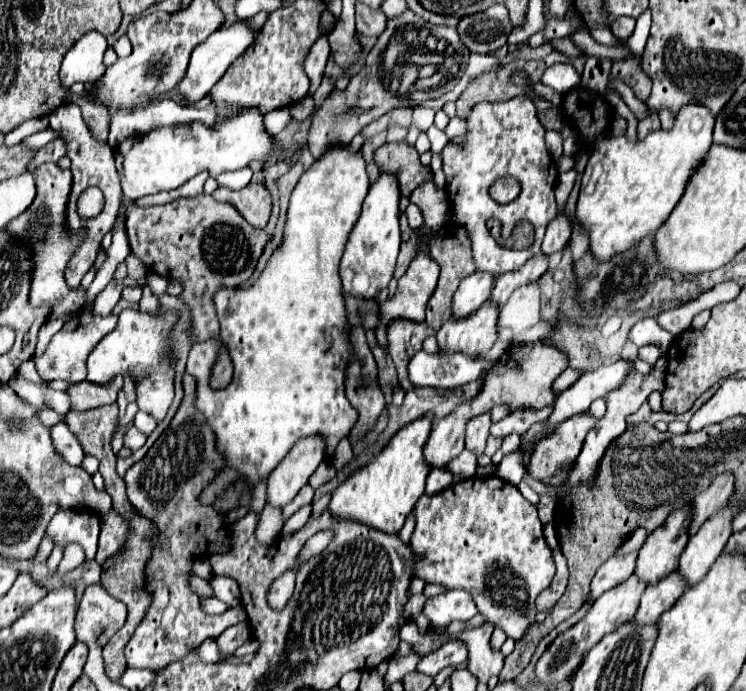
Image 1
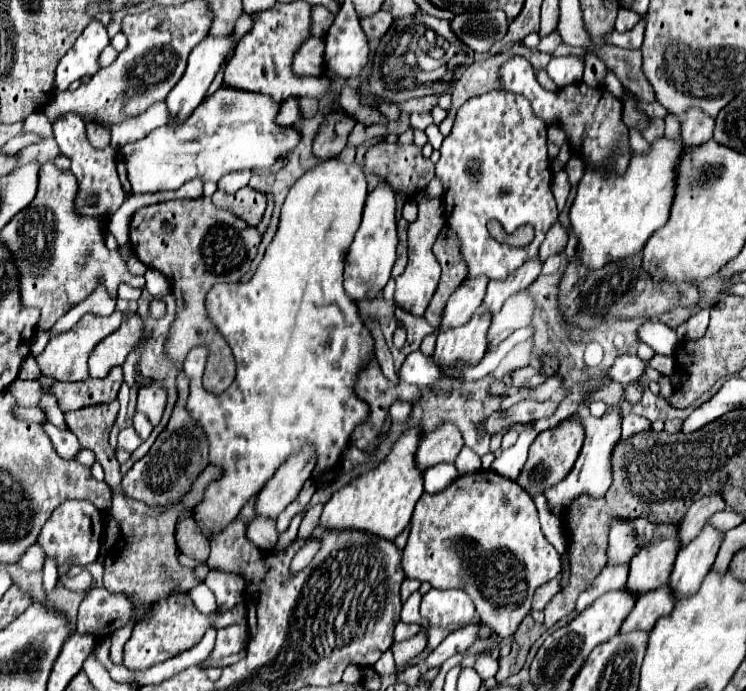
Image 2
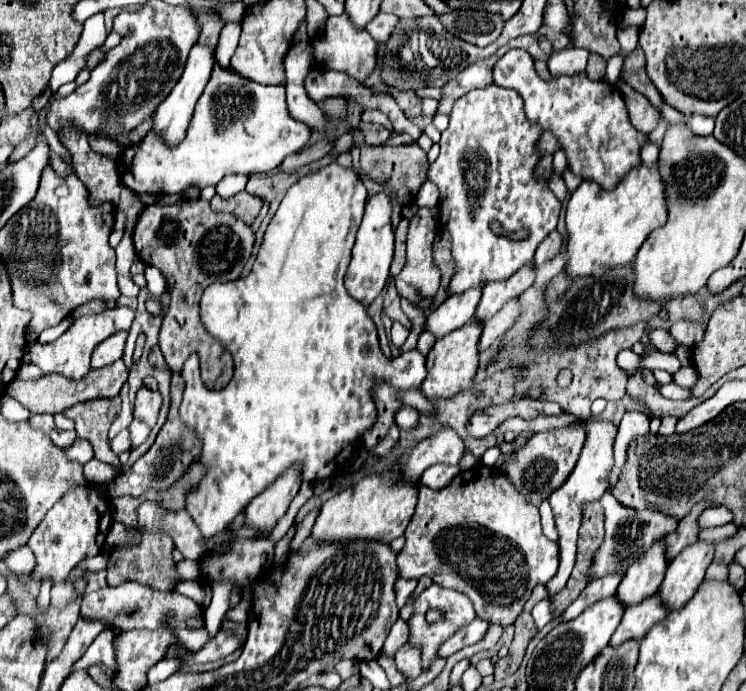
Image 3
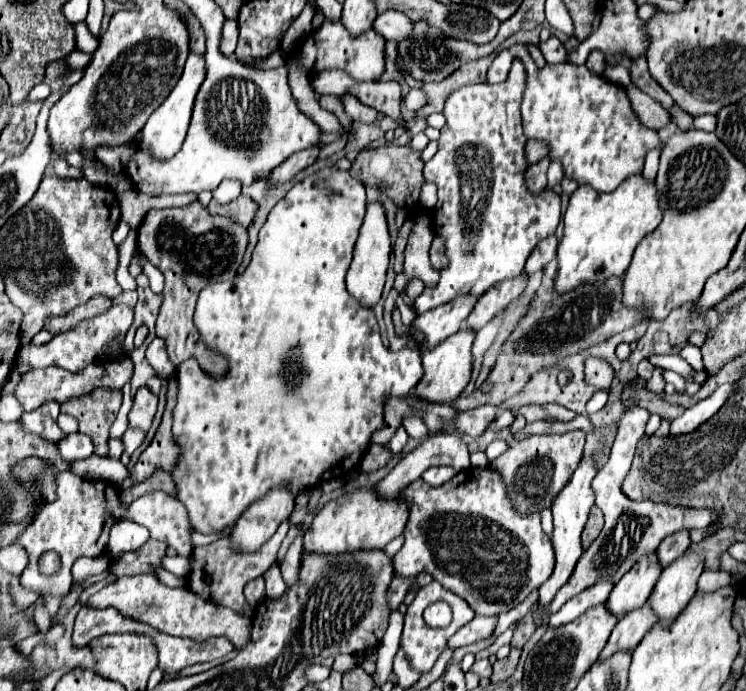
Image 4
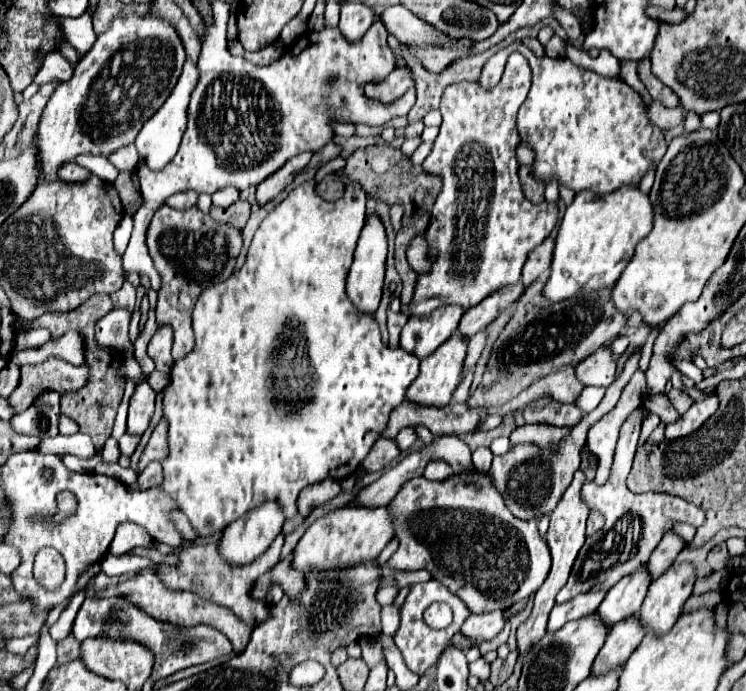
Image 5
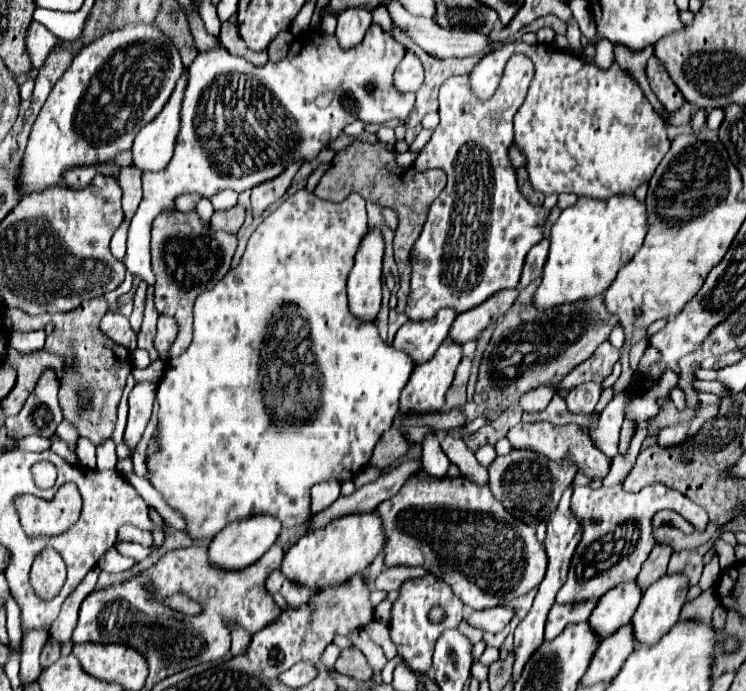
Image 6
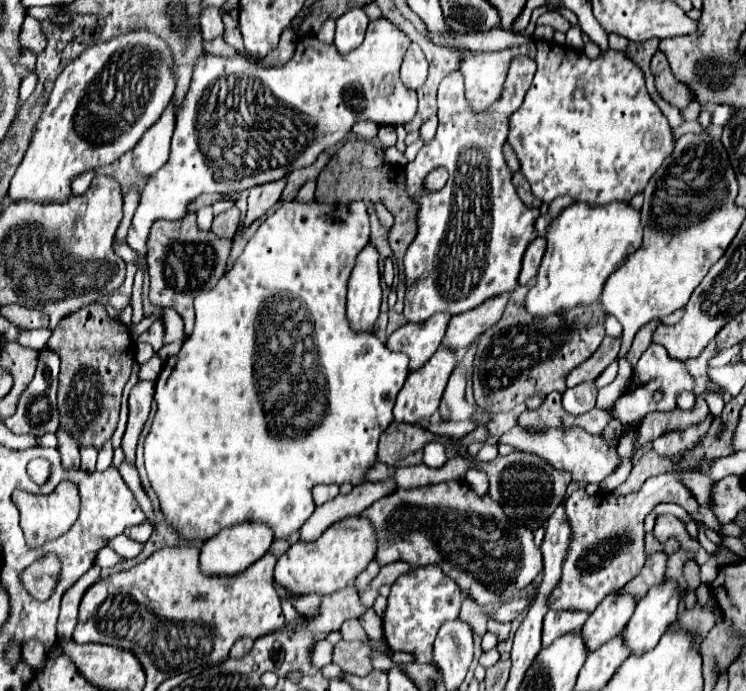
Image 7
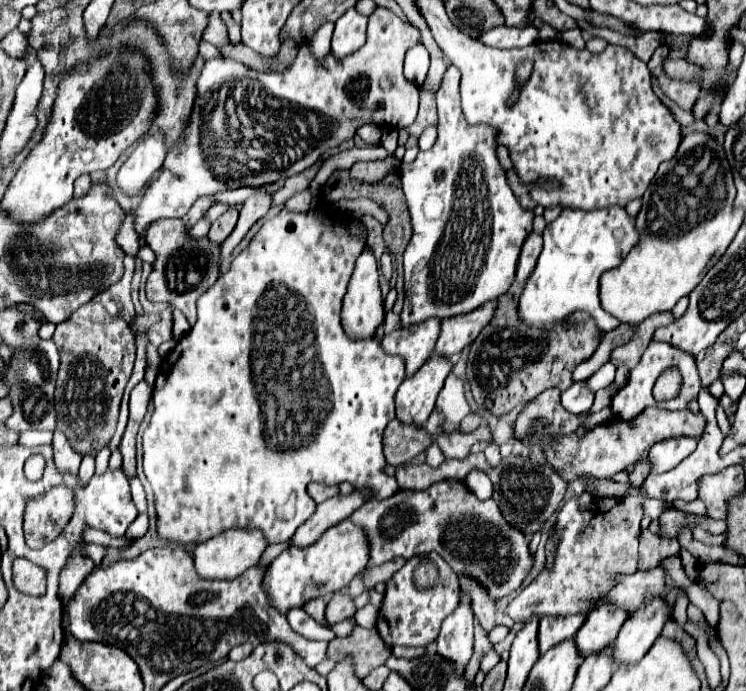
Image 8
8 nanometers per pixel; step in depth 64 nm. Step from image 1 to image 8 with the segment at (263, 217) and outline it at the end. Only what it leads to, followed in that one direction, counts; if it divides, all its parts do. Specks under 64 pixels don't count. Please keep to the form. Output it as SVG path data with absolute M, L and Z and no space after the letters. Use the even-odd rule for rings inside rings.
M230 208L228 212L224 212L224 214L210 226L208 240L214 242L214 244L220 244L220 242L234 230L236 220L238 220L238 210L236 210L236 208Z

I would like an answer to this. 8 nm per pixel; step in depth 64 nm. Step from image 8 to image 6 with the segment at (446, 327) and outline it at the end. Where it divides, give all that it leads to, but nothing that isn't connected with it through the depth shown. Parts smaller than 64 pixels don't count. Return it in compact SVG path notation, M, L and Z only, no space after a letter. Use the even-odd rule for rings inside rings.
M508 290L508 292L498 292L496 296L490 296L484 304L462 312L456 316L448 340L464 346L470 340L476 340L490 324L496 324L506 310L512 306L512 300L516 300L518 292L516 290Z

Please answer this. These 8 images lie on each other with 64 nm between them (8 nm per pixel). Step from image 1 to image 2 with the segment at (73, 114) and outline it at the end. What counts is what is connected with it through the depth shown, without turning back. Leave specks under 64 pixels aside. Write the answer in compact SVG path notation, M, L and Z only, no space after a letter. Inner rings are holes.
M64 116L64 120L56 120L54 136L56 136L56 142L60 146L60 152L72 160L70 170L72 170L72 174L76 174L78 184L80 184L80 196L76 200L76 210L84 214L88 208L96 208L98 216L114 214L126 198L126 192L122 190L122 184L118 180L118 172L116 172L116 150L92 148L88 138L86 138L86 126L80 120L80 116ZM92 198L96 198L96 204L90 204Z

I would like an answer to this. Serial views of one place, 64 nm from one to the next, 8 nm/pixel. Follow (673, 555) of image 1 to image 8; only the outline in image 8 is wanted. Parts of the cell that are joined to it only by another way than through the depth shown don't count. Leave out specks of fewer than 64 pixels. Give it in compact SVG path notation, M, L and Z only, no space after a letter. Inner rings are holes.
M600 606L586 616L586 622L574 636L576 650L582 658L604 650L618 636L618 630L628 620L628 614L616 606Z

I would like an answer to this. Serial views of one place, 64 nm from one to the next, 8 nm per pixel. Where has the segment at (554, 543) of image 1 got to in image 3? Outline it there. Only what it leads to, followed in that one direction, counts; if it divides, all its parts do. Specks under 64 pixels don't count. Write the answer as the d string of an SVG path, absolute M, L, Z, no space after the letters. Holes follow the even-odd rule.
M544 500L539 506L539 513L543 534L548 539L558 544L558 532L556 530L554 515L548 500Z

